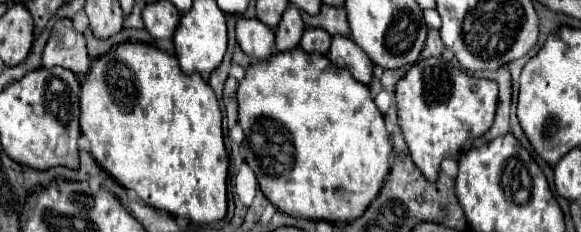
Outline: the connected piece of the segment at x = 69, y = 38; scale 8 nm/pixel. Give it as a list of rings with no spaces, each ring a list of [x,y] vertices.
[[[58,20],[48,44],[42,54],[42,66],[62,66],[76,76],[82,76],[90,70],[90,58],[86,52],[86,40],[80,32],[74,30],[70,20]]]

